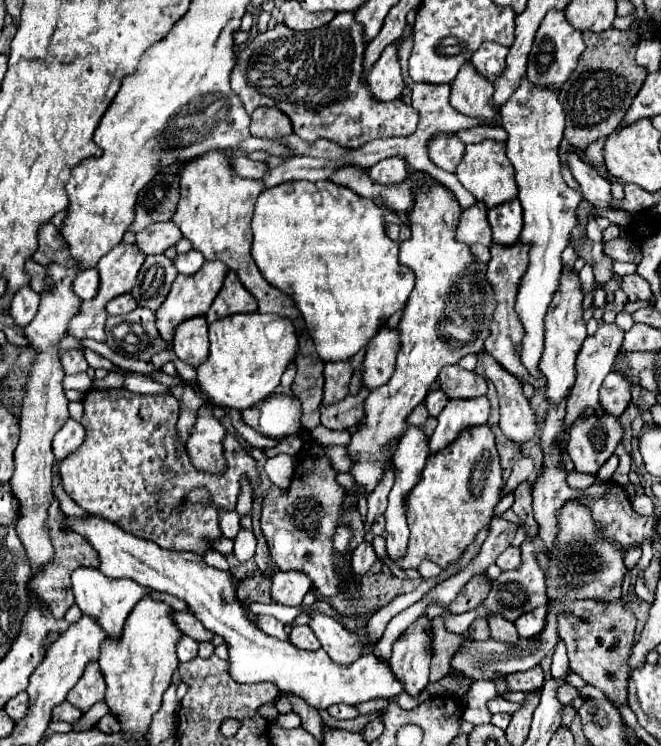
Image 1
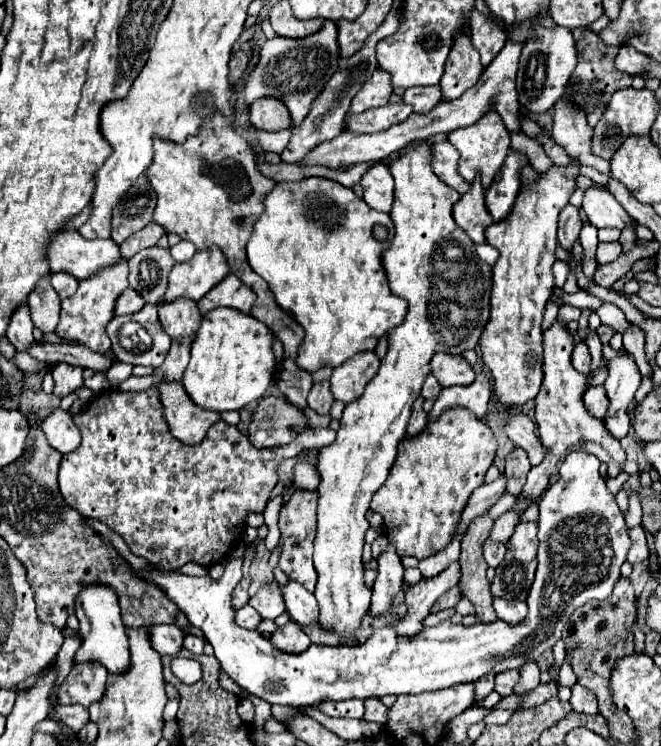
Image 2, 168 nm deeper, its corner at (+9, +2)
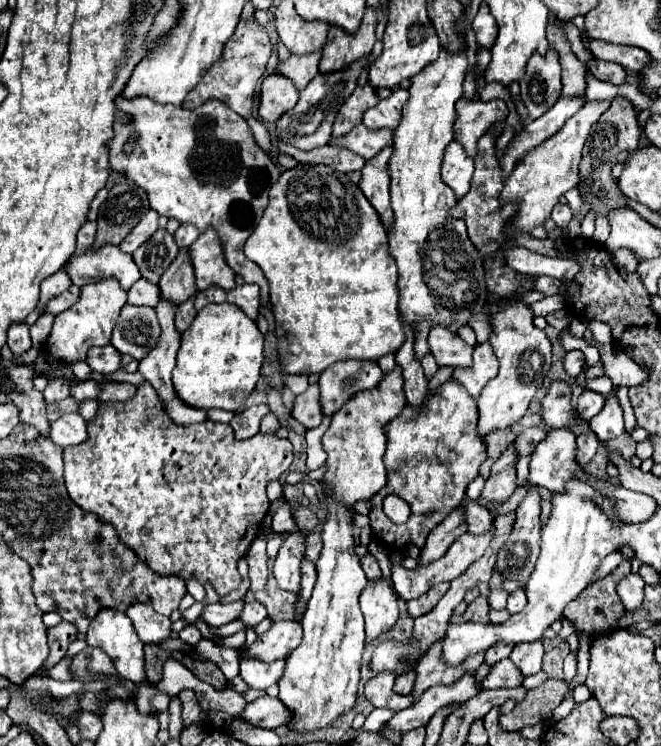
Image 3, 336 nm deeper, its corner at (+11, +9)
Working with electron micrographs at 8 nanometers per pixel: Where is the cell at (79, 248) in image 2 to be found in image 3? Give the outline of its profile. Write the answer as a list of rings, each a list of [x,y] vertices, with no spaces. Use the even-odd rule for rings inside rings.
[[[103,245],[101,249],[85,249],[81,255],[73,255],[65,265],[65,273],[81,287],[107,277],[117,277],[123,289],[129,289],[141,273],[129,253],[123,253],[117,245]]]

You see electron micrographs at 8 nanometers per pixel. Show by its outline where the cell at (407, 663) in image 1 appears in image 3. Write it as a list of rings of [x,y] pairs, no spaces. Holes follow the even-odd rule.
[[[463,533],[461,537],[457,537],[457,539],[453,541],[453,545],[447,549],[447,553],[445,553],[441,559],[437,559],[437,561],[433,561],[433,563],[429,563],[429,565],[421,565],[421,567],[417,567],[417,569],[405,569],[405,567],[392,565],[392,580],[393,583],[395,583],[395,591],[399,593],[399,597],[403,597],[405,601],[409,601],[409,599],[421,597],[423,593],[427,593],[433,585],[437,585],[437,583],[441,583],[441,581],[453,581],[453,579],[459,577],[473,561],[477,561],[477,559],[483,555],[483,551],[487,549],[489,541],[491,541],[491,535],[479,535],[479,537],[477,537],[477,535]]]

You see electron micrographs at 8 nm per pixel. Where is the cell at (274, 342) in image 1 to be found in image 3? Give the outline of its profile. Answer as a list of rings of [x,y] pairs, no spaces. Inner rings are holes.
[[[233,303],[205,305],[181,337],[173,385],[177,395],[201,409],[239,411],[261,377],[263,335],[257,323]]]

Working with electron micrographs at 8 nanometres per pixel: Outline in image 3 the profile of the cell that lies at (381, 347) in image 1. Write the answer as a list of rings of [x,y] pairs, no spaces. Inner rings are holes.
[[[339,361],[321,373],[321,405],[325,415],[339,411],[357,391],[373,389],[383,377],[377,361]]]

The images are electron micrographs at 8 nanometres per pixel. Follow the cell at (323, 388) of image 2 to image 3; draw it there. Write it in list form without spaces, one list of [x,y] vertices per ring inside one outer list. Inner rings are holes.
[[[309,385],[309,389],[295,399],[293,407],[293,417],[303,425],[303,427],[319,427],[323,421],[323,409],[319,401],[319,385]]]

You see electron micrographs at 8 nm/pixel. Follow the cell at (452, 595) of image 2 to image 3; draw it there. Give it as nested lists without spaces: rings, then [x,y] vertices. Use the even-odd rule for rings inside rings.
[[[439,583],[433,589],[429,589],[425,595],[421,595],[413,601],[407,601],[407,613],[411,617],[421,617],[421,615],[429,613],[437,605],[437,601],[447,593],[447,589],[449,589],[449,583]]]

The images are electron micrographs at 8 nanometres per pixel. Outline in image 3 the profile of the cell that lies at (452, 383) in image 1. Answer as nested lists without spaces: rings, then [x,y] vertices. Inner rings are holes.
[[[443,325],[431,327],[429,333],[429,347],[439,367],[469,367],[473,347],[465,345],[459,335],[451,333]]]

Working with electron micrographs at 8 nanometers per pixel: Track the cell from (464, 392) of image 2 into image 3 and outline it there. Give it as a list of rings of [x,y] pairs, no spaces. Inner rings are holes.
[[[481,343],[473,351],[473,365],[467,369],[455,369],[451,379],[455,383],[463,385],[467,389],[467,393],[473,399],[477,399],[481,389],[487,385],[487,381],[497,375],[497,369],[499,369],[499,361],[497,361],[493,349],[489,347],[489,343]]]

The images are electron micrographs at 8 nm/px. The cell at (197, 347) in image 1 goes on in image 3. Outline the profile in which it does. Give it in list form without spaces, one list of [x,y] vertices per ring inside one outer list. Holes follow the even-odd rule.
[[[181,249],[177,255],[177,261],[173,261],[169,265],[169,269],[163,273],[161,281],[159,281],[159,289],[161,289],[161,299],[165,301],[173,301],[173,305],[181,305],[185,303],[191,295],[195,295],[195,275],[193,275],[193,267],[187,255],[187,249]]]

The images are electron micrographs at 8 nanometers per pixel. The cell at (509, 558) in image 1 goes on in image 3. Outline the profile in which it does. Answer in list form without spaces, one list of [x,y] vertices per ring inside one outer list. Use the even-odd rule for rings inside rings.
[[[469,501],[467,503],[467,525],[469,525],[469,533],[473,535],[489,533],[493,527],[493,513],[483,509],[477,501]]]

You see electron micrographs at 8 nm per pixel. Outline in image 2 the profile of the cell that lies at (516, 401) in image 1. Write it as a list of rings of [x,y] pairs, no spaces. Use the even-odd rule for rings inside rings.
[[[519,414],[519,416],[509,418],[507,426],[505,426],[505,434],[509,436],[509,440],[513,440],[515,446],[521,446],[529,454],[529,460],[531,460],[533,466],[543,462],[543,458],[547,454],[547,448],[537,438],[535,424],[527,416]]]

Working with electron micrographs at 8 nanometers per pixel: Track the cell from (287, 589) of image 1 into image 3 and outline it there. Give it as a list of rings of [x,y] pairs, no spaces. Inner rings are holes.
[[[249,601],[249,603],[245,603],[243,613],[241,613],[241,621],[245,621],[249,627],[257,627],[257,623],[263,621],[265,617],[267,617],[265,605],[261,605],[259,601]]]

